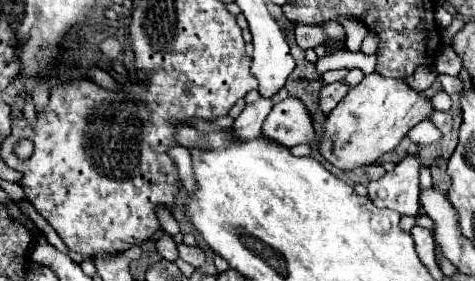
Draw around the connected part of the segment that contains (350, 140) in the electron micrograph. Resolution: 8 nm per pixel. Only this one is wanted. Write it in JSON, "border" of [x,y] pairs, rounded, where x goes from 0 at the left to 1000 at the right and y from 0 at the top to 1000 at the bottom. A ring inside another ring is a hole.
{"border":[[[794,253],[764,274],[718,367],[688,409],[672,537],[688,573],[714,601],[752,601],[794,580],[802,552],[827,537],[865,452],[899,423],[912,402],[907,345],[891,324],[861,310],[844,274],[802,274]]]}

